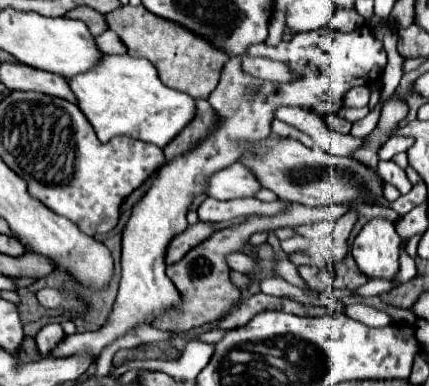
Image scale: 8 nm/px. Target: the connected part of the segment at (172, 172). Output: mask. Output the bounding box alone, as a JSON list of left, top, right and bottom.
[53,25,387,357]

